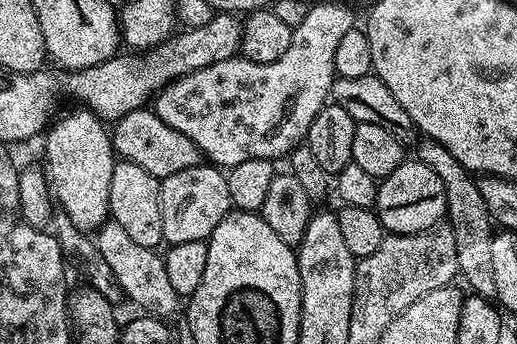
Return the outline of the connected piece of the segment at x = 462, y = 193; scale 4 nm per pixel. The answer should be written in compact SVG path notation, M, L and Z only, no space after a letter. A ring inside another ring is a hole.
M428 138L416 145L416 159L422 160L435 174L439 174L439 182L443 182L445 191L445 216L453 227L455 234L455 254L460 279L470 284L472 291L486 298L496 297L495 273L491 271L491 242L495 235L493 217L487 210L487 202L483 202L481 185L469 171L461 165L446 148L439 146ZM474 180L474 181L473 181Z

